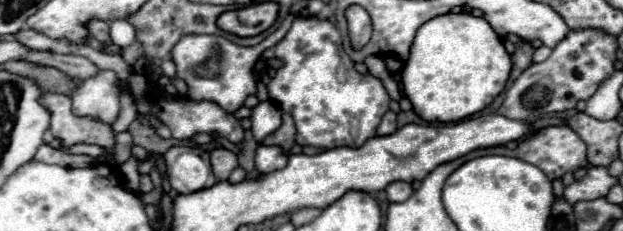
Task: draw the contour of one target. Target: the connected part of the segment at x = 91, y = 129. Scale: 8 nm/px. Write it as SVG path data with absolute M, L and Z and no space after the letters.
M50 92L50 94L42 96L42 104L46 104L46 108L50 108L50 112L52 112L50 132L54 138L64 140L64 148L68 148L72 144L80 144L80 142L98 144L102 148L114 146L114 132L112 132L110 124L74 116L68 96Z

